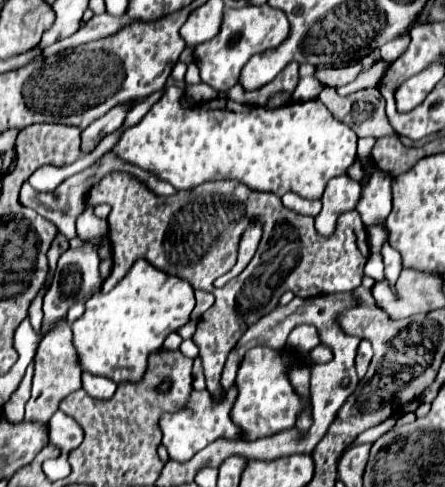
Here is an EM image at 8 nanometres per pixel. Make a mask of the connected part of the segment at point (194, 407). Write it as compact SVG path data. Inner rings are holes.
M232 386L226 390L226 396L222 402L216 402L208 390L194 390L188 404L180 412L168 412L160 420L160 430L162 430L162 444L168 450L172 460L186 462L192 458L196 452L200 452L204 446L208 446L216 438L240 438L240 428L236 428L230 420L230 408L232 408L232 398L236 398L236 388Z

